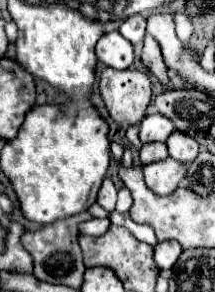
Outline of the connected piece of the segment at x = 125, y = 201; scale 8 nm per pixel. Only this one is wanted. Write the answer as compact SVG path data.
M123 187L123 189L119 191L119 199L117 199L117 207L115 207L115 211L119 211L119 213L127 213L127 211L131 209L131 205L133 205L131 193L127 191L127 187Z

